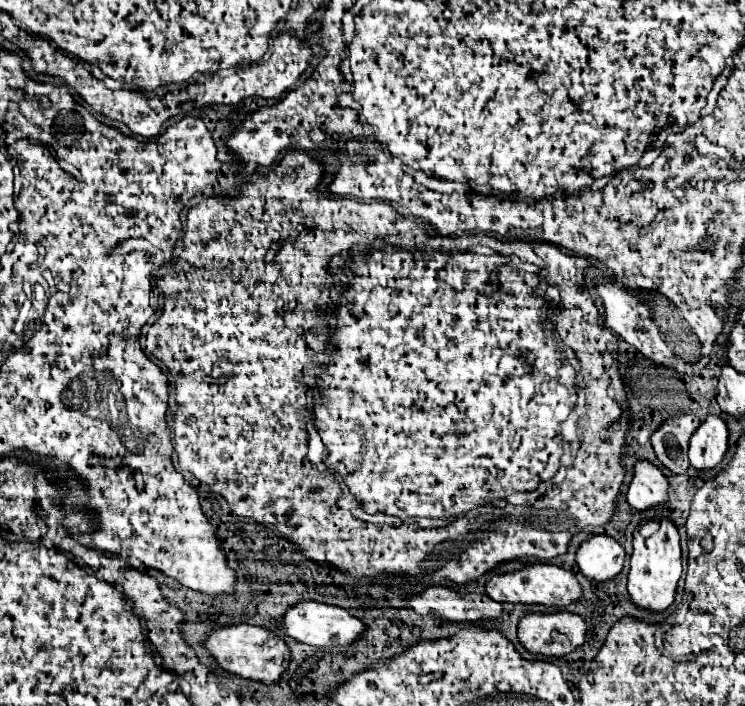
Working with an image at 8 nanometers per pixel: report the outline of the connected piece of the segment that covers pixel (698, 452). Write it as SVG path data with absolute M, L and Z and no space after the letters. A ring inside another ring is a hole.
M717 415L705 417L689 443L691 467L697 471L709 471L717 467L729 449L727 439L729 439L729 433L727 433L725 421Z

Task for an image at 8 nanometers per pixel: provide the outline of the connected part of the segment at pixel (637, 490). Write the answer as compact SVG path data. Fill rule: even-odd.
M639 461L635 465L633 481L627 491L627 501L635 511L659 509L669 501L669 481L667 477L649 461Z

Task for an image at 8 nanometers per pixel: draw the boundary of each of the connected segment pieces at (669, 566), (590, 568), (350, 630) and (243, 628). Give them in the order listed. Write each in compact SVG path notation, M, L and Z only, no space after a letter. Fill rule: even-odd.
M663 519L659 523L657 533L651 537L643 537L641 533L635 533L633 537L633 555L631 555L631 569L629 569L629 599L635 603L635 607L663 613L675 599L675 589L681 577L681 545L679 545L679 533L677 527Z
M591 535L587 543L581 543L577 551L579 571L593 581L615 579L625 563L623 547L609 535Z
M303 601L295 607L289 607L285 613L283 623L279 625L283 633L291 635L293 639L313 645L313 647L337 647L337 645L353 645L363 633L365 633L365 623L353 617L349 611L317 601Z
M233 625L233 627L215 629L207 635L205 647L225 671L265 685L279 683L281 675L289 669L289 661L291 661L291 651L283 641L283 637L275 635L269 629L253 627L253 625Z

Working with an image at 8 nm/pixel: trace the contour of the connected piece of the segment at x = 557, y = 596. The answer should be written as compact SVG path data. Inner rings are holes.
M529 565L517 573L493 575L487 583L487 595L499 603L539 603L545 607L567 607L583 599L583 589L571 571L565 571L555 565Z

